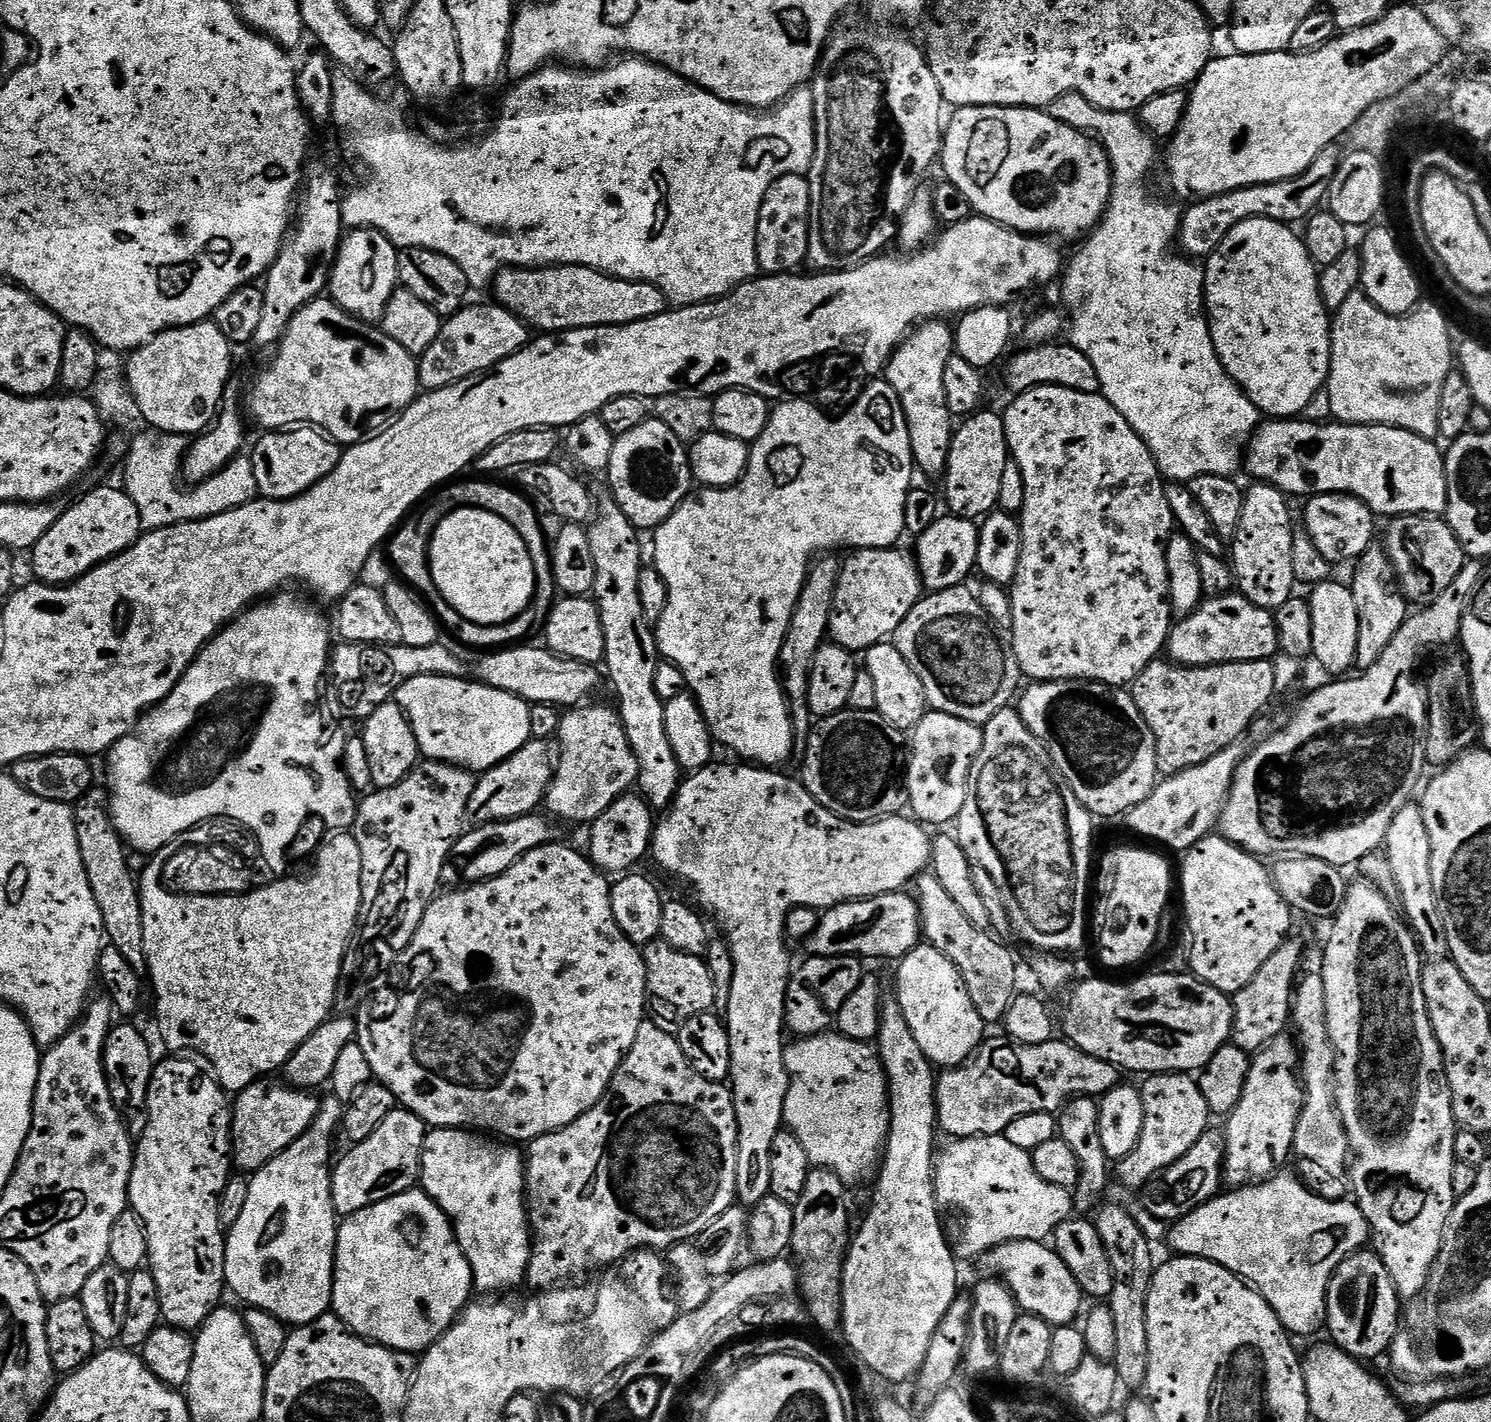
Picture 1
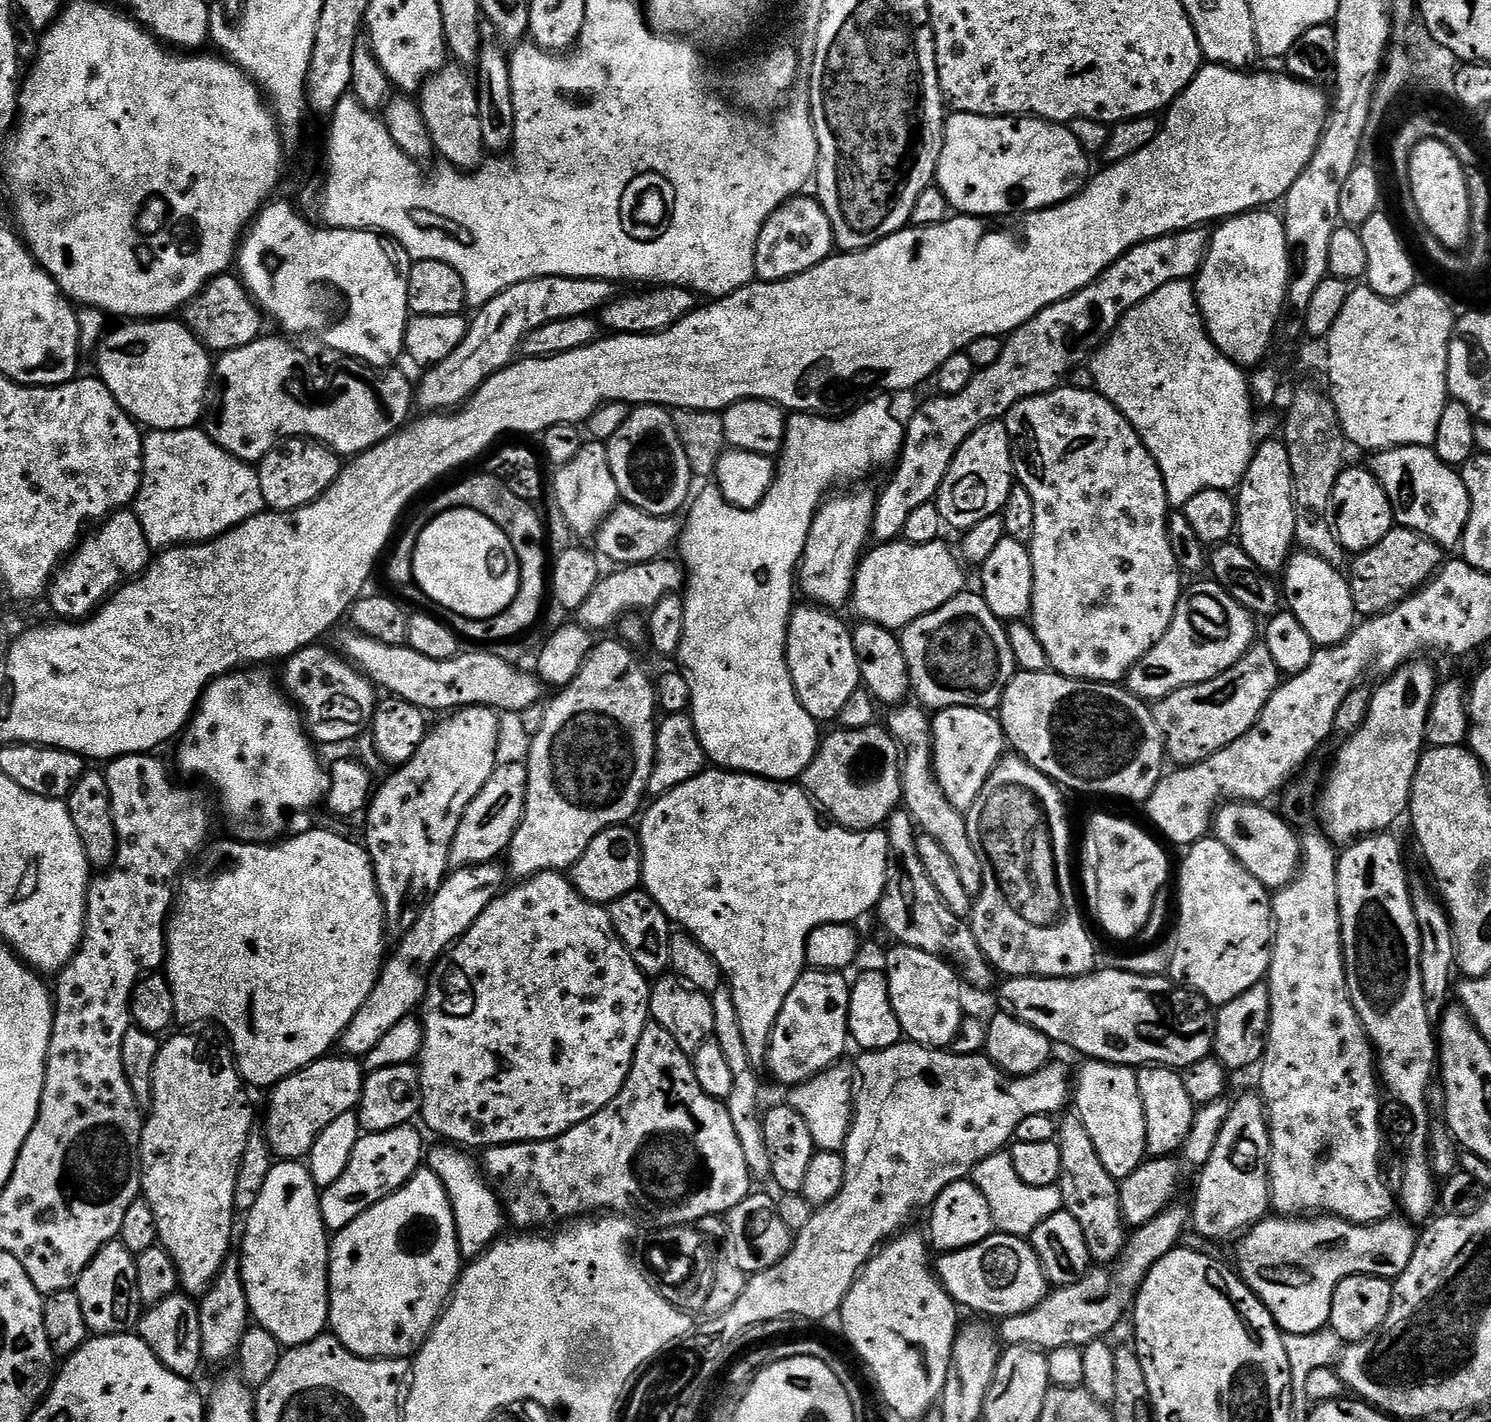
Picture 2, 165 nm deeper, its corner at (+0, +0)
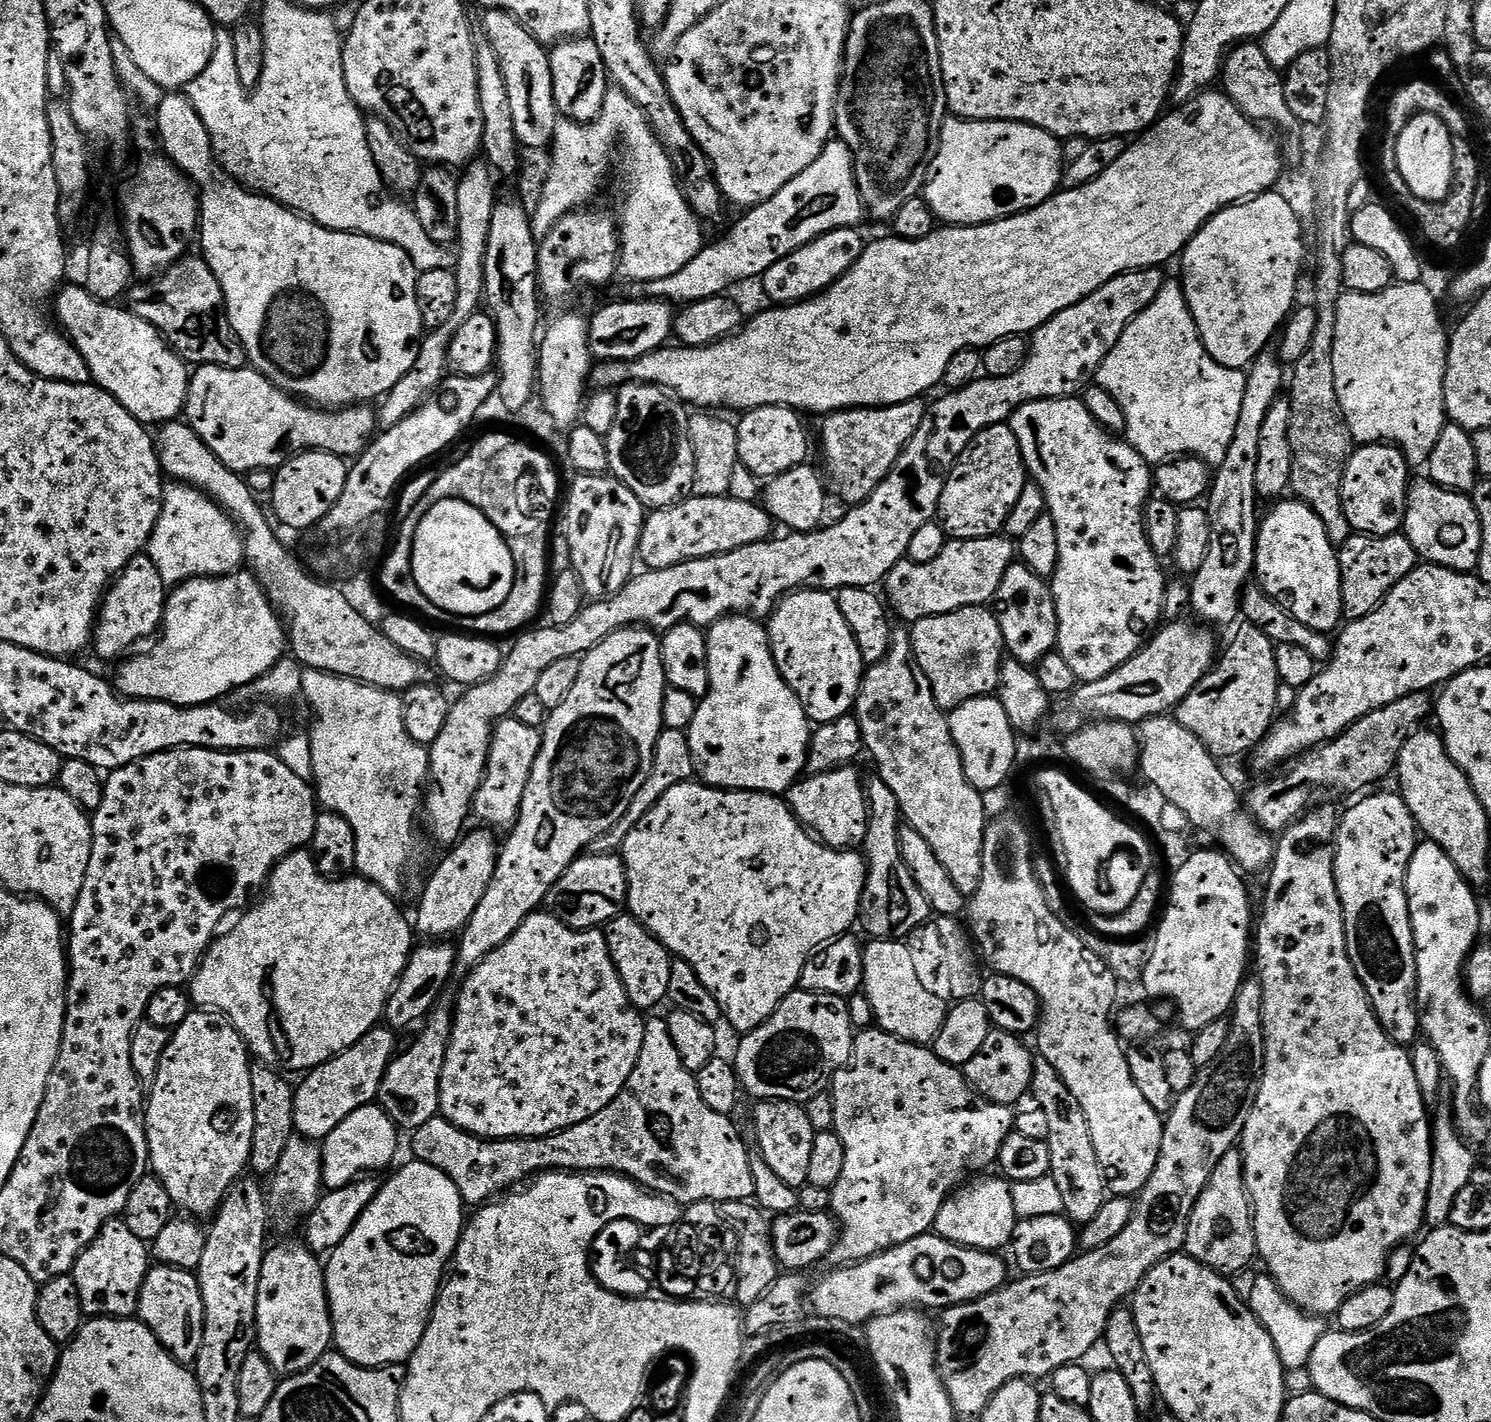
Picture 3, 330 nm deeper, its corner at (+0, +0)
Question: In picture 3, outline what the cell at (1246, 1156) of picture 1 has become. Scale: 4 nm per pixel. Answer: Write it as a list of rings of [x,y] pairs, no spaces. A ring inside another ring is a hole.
[[[1239,1151],[1222,1154],[1222,1162],[1214,1166],[1210,1182],[1202,1190],[1198,1202],[1194,1202],[1183,1251],[1200,1264],[1229,1278],[1235,1277],[1235,1272],[1250,1267],[1252,1259],[1257,1259],[1252,1202],[1244,1189],[1244,1158]]]

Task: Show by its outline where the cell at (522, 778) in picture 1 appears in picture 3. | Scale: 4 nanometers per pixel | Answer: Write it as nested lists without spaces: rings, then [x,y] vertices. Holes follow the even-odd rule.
[[[469,831],[449,851],[453,852],[433,870],[432,877],[429,878],[428,885],[420,896],[420,909],[416,912],[416,920],[414,916],[415,931],[419,935],[421,932],[424,938],[455,937],[464,931],[465,926],[470,922],[470,914],[474,914],[478,902],[482,902],[482,894],[486,894],[486,886],[490,886],[494,878],[498,840],[496,844],[491,831],[480,831],[484,832],[470,833]]]

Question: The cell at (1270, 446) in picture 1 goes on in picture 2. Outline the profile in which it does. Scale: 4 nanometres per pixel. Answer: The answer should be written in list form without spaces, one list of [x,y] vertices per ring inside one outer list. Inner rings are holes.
[[[1431,447],[1385,448],[1371,459],[1370,471],[1386,490],[1386,498],[1390,498],[1395,523],[1430,538],[1445,550],[1459,549],[1470,518],[1470,494],[1459,471],[1442,462]]]

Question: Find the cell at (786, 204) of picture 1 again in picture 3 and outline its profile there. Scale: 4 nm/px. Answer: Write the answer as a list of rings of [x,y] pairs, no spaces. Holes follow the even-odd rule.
[[[856,228],[830,230],[814,238],[814,242],[794,250],[794,254],[786,254],[782,262],[774,262],[774,266],[770,266],[762,277],[764,292],[772,299],[769,301],[776,306],[797,304],[800,300],[809,300],[825,292],[834,281],[842,278],[842,274],[846,274],[846,270],[850,270],[850,266],[854,266],[854,262],[858,262],[866,243],[865,237],[858,233]]]

